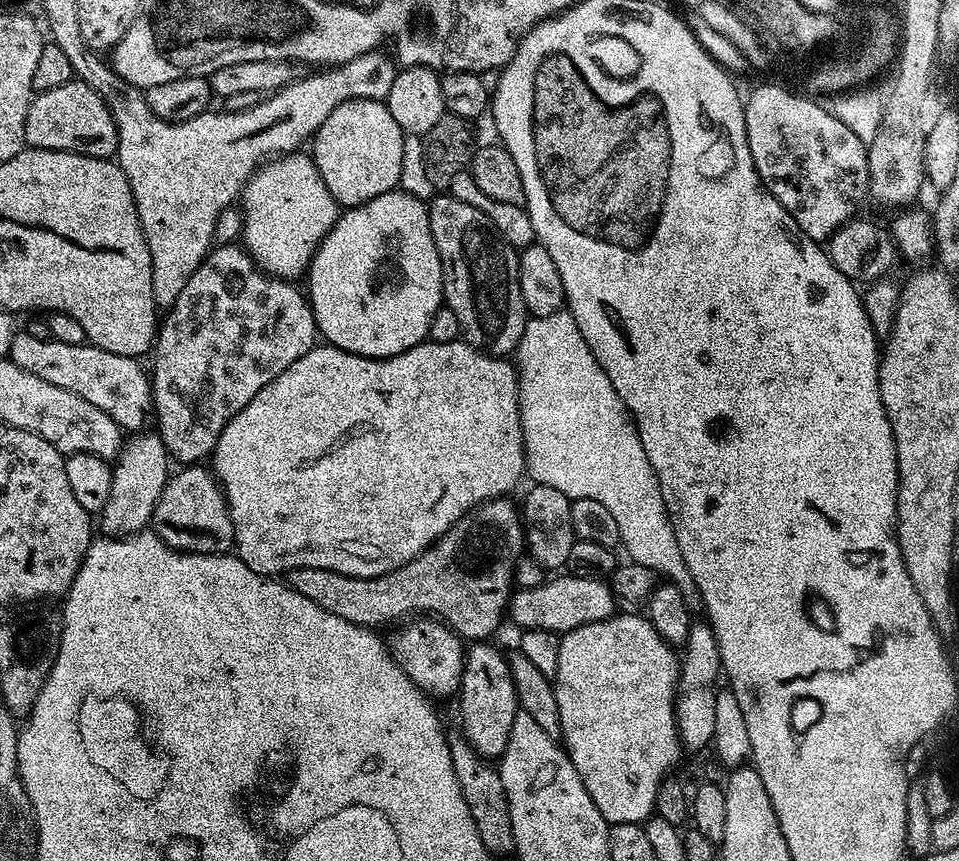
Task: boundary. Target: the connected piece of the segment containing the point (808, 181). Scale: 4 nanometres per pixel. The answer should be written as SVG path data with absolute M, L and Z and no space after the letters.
M760 84L743 101L746 122L746 142L754 158L754 166L766 190L798 222L802 234L817 242L826 242L841 226L857 215L856 212L868 192L868 149L866 141L858 138L846 122L836 117L835 112L815 104L813 97L799 96L780 84Z

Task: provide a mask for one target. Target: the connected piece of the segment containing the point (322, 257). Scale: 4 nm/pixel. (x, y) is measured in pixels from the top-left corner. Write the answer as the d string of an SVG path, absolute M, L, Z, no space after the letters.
M393 190L386 194L378 194L378 198L374 198L365 204L359 204L357 208L341 211L337 215L336 224L326 234L326 238L318 246L311 264L308 265L307 280L308 288L306 287L306 295L316 319L317 333L327 343L334 345L335 348L341 348L350 354L369 356L375 360L387 360L389 356L397 356L414 346L425 343L428 340L430 318L434 318L434 314L441 308L444 299L444 275L440 265L440 255L434 246L434 238L430 234L428 204L423 200L419 200L418 197L411 196L409 193Z

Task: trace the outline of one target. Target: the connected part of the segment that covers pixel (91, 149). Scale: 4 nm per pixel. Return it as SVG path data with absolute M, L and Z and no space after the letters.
M73 78L62 86L54 86L54 90L33 95L32 105L26 114L24 143L34 148L112 158L118 146L118 130L108 103L90 86Z

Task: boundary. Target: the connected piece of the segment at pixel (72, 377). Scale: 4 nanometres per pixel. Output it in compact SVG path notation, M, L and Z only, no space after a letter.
M17 334L12 339L10 359L37 378L43 378L53 386L62 386L62 390L70 390L70 394L78 394L78 398L86 398L86 402L110 414L121 430L139 431L153 415L152 381L146 368L140 365L143 363L135 356L110 354L87 342L67 345L55 339L41 342L39 338Z

